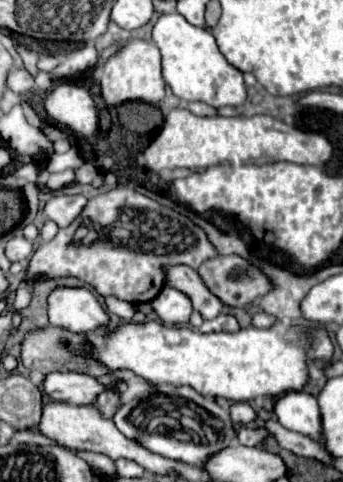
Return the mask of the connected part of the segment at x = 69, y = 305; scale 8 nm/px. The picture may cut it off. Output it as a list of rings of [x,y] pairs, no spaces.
[[[86,286],[54,288],[48,297],[47,308],[50,324],[74,334],[88,334],[108,324],[106,312]]]

